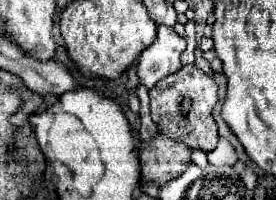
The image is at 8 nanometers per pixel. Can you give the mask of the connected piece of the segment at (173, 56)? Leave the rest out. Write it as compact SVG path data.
M160 25L156 41L148 49L144 49L138 59L136 71L140 83L152 89L160 79L176 73L182 67L180 55L184 49L186 49L186 41L172 27Z

